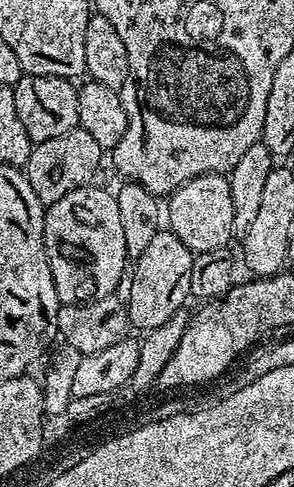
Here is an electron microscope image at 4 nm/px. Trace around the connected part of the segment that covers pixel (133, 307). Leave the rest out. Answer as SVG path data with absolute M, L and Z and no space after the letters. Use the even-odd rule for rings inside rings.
M161 230L158 234L154 234L150 246L146 246L146 250L142 250L142 254L135 257L134 267L127 281L128 296L126 295L128 322L133 329L147 330L162 326L166 318L170 318L185 307L184 303L190 300L190 270L193 255L194 253L171 230Z

